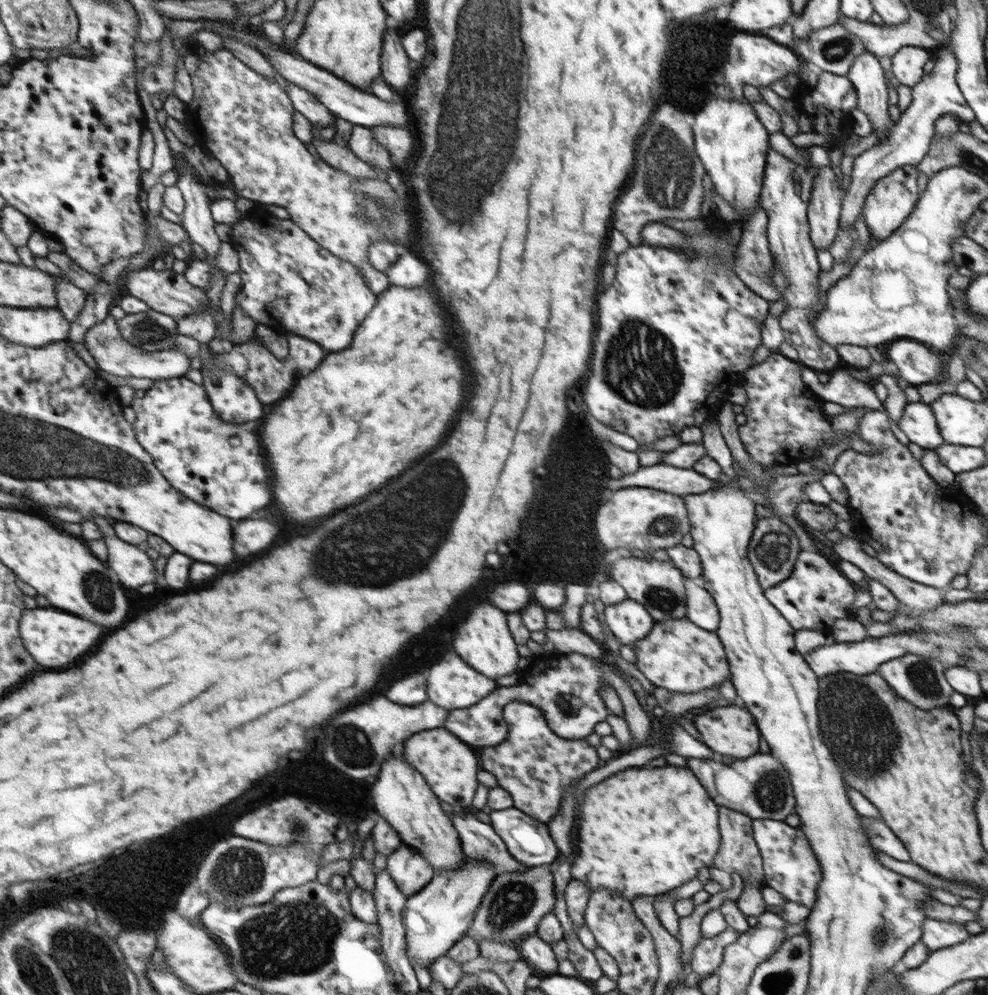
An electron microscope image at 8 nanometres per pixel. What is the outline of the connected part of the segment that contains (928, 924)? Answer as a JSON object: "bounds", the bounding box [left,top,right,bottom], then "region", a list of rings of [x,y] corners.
{"bounds":[922,918,970,953],"region":[[[928,918],[923,923],[922,942],[930,953],[942,948],[948,948],[970,938],[965,924],[956,924],[944,920]]]}

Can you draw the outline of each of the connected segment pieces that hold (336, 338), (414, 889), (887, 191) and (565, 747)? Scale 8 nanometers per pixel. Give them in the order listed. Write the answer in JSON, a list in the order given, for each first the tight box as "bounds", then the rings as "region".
[{"bounds":[233,216,377,351],"region":[[[276,216],[276,220],[244,217],[235,225],[233,243],[242,254],[240,273],[243,292],[236,296],[236,304],[246,309],[258,324],[269,325],[270,318],[273,318],[288,328],[289,332],[308,336],[329,351],[346,350],[352,346],[358,324],[366,318],[377,301],[374,290],[367,284],[366,277],[356,263],[336,256],[296,221],[291,218],[280,219],[280,216]]]},{"bounds":[386,844,436,898],"region":[[[406,844],[387,856],[386,869],[406,898],[418,894],[436,875],[427,857]]]},{"bounds":[862,166,918,240],"region":[[[912,166],[894,169],[890,174],[878,179],[868,195],[862,209],[866,227],[876,239],[884,240],[894,234],[896,230],[911,216],[911,212],[918,206],[918,172]]]},{"bounds":[480,700,600,824],"region":[[[514,700],[504,706],[503,720],[506,721],[510,734],[502,743],[481,749],[480,760],[483,760],[484,770],[494,773],[499,787],[510,793],[514,808],[548,824],[558,814],[567,792],[572,791],[572,787],[600,766],[600,758],[596,756],[596,747],[588,743],[586,738],[568,740],[561,737],[550,727],[543,709],[536,708],[535,705]]]}]

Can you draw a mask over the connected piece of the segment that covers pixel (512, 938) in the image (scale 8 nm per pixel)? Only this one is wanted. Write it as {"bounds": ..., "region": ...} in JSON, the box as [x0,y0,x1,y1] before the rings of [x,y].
{"bounds":[468,865,556,946],"region":[[[549,865],[531,867],[524,873],[514,871],[498,874],[479,907],[478,914],[468,932],[478,944],[482,939],[494,939],[506,945],[515,946],[528,935],[534,935],[544,915],[553,912],[556,904],[552,867]]]}

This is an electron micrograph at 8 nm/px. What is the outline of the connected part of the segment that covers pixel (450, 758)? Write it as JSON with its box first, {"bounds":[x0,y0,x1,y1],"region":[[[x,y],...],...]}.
{"bounds":[402,728,478,811],"region":[[[447,728],[418,732],[412,738],[408,738],[408,742],[405,741],[402,747],[404,753],[408,752],[406,754],[408,760],[412,760],[412,764],[416,764],[420,772],[424,772],[424,776],[428,776],[428,784],[432,784],[432,792],[436,792],[440,800],[448,802],[456,809],[462,806],[462,811],[464,806],[472,804],[476,794],[476,784],[478,784],[476,782],[478,758],[468,744],[456,738],[455,733],[450,734]]]}

